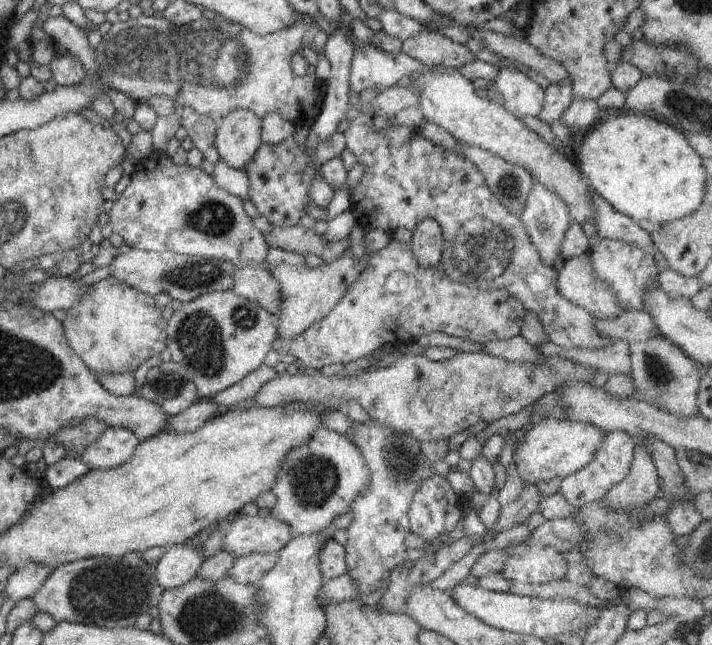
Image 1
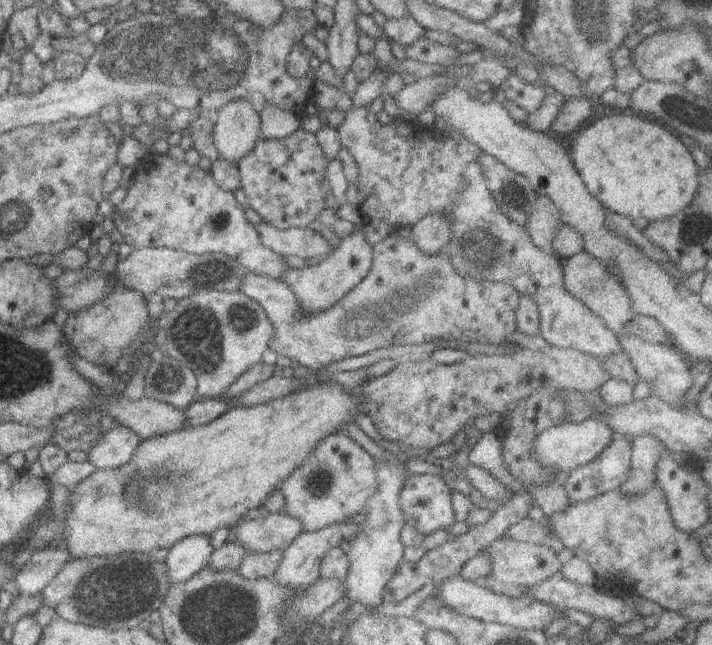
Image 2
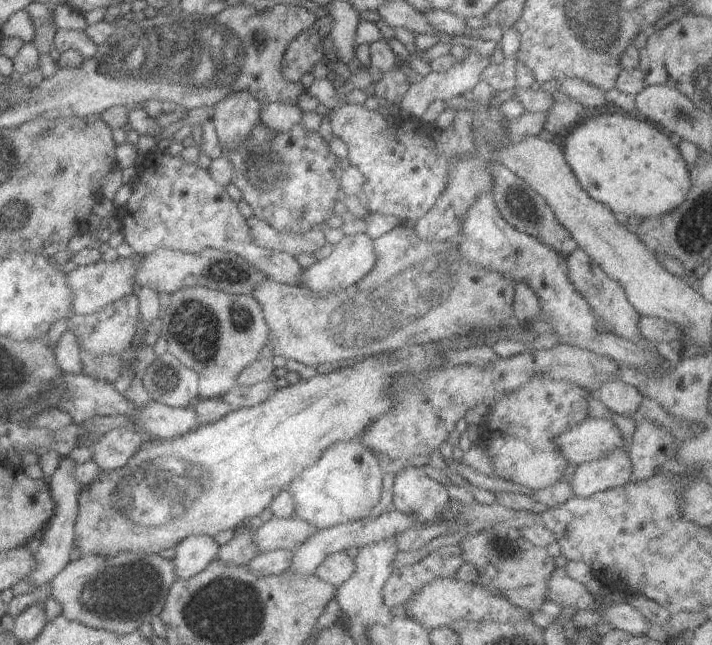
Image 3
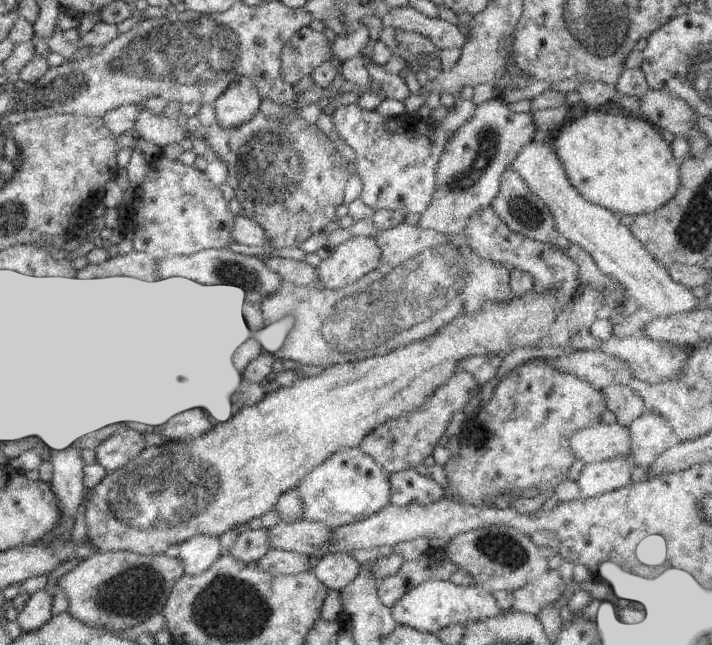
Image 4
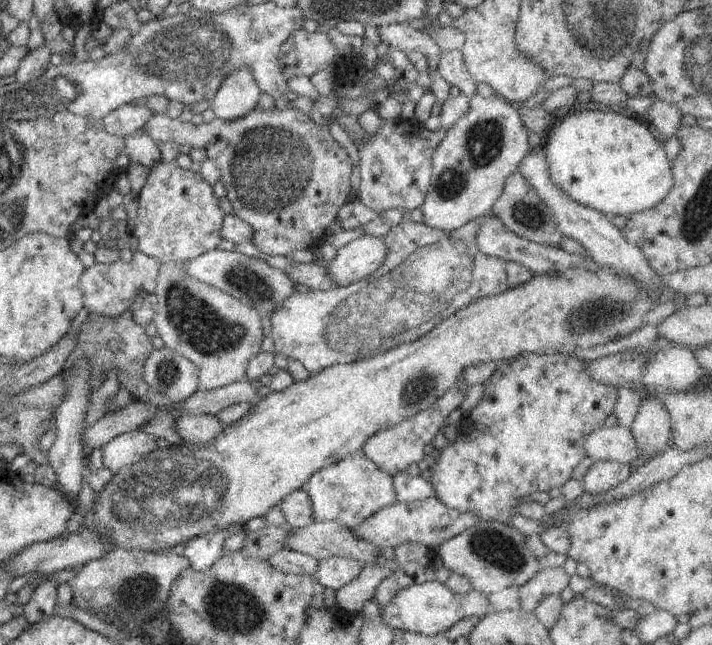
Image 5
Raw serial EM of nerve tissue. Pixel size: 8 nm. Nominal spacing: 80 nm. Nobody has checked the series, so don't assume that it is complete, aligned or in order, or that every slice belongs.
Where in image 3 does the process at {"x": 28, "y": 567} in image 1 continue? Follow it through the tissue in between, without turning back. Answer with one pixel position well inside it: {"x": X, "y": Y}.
{"x": 60, "y": 534}

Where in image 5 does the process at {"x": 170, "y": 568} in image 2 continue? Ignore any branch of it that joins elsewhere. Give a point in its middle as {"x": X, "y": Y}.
{"x": 205, "y": 551}

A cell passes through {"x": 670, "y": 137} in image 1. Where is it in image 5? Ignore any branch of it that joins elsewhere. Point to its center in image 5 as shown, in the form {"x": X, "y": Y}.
{"x": 609, "y": 162}

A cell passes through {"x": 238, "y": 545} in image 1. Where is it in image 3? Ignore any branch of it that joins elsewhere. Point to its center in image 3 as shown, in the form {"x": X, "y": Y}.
{"x": 279, "y": 534}

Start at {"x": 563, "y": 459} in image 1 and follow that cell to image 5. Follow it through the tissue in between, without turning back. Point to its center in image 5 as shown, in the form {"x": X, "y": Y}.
{"x": 618, "y": 443}

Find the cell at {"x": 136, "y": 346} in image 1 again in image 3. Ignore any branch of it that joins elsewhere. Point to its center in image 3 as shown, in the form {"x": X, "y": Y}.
{"x": 111, "y": 331}

